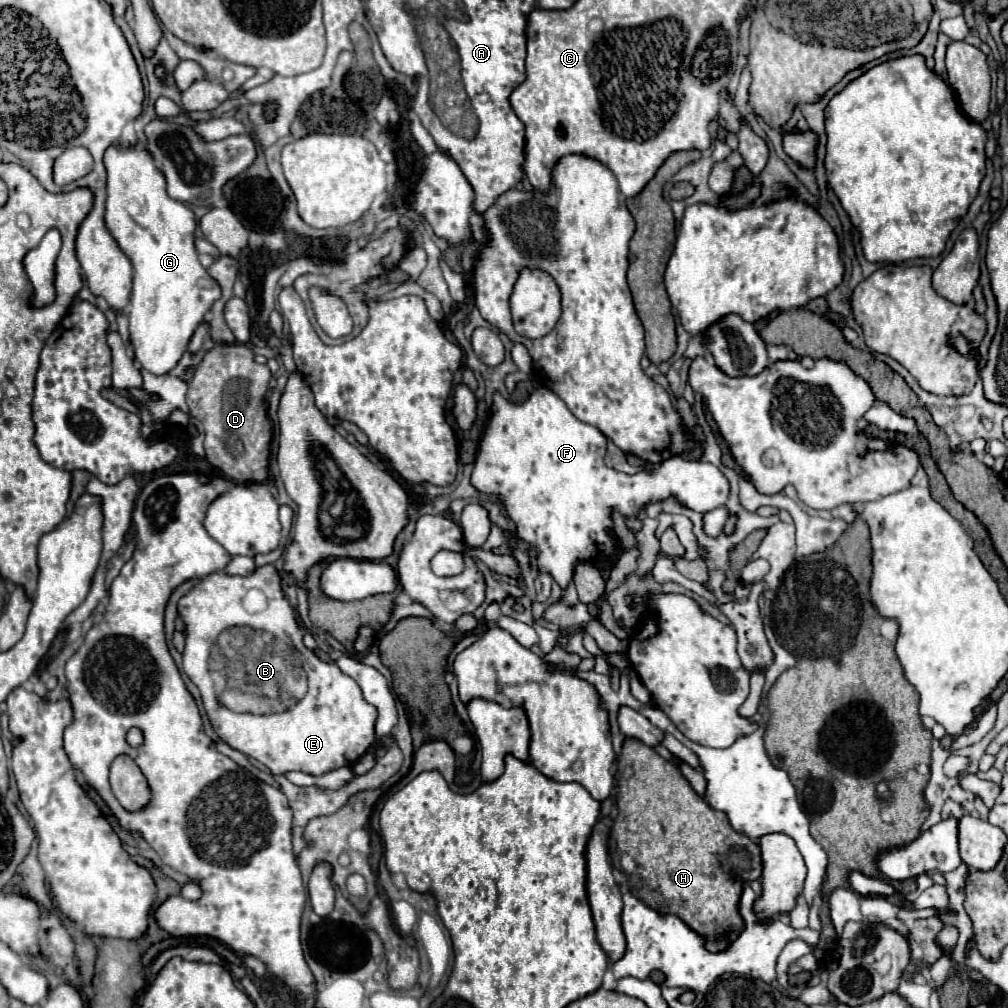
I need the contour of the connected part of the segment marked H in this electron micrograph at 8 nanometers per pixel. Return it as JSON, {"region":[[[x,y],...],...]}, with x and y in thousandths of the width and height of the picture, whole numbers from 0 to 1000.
{"region":[[[620,733],[610,773],[614,777],[614,809],[608,816],[606,838],[614,848],[622,846],[630,850],[636,870],[632,872],[632,880],[626,882],[652,906],[672,908],[699,932],[701,943],[711,945],[717,939],[709,932],[737,918],[733,906],[737,876],[715,860],[715,850],[727,838],[739,838],[743,840],[747,858],[753,858],[753,838],[725,822],[721,809],[705,803],[686,783],[674,761],[632,733]]]}

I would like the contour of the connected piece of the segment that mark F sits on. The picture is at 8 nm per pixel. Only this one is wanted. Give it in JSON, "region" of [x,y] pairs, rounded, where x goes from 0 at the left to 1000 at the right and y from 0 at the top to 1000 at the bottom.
{"region":[[[545,386],[529,388],[527,394],[517,402],[509,402],[497,392],[491,392],[487,408],[489,412],[485,416],[485,422],[475,441],[467,479],[477,489],[493,491],[497,495],[503,511],[513,521],[515,533],[535,545],[535,551],[527,555],[527,563],[547,568],[549,574],[559,584],[568,572],[568,564],[572,557],[584,557],[584,555],[600,557],[614,547],[612,537],[606,533],[606,521],[608,521],[606,507],[614,507],[616,511],[630,513],[632,507],[640,503],[642,497],[660,497],[666,491],[670,491],[680,503],[695,509],[715,503],[721,497],[723,479],[717,473],[717,469],[705,459],[680,457],[674,451],[670,451],[658,457],[654,465],[650,467],[640,465],[632,471],[620,471],[610,465],[604,465],[598,457],[600,443],[602,443],[600,432],[588,422],[574,418],[563,406],[563,402],[559,402],[559,398]]]}

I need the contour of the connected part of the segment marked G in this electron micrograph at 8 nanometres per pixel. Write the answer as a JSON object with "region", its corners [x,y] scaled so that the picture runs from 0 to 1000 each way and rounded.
{"region":[[[142,142],[128,150],[112,144],[104,152],[104,166],[104,222],[132,263],[128,330],[134,356],[140,366],[164,372],[176,364],[195,322],[219,295],[219,285],[197,261],[191,209],[166,193],[164,176],[152,164]]]}

